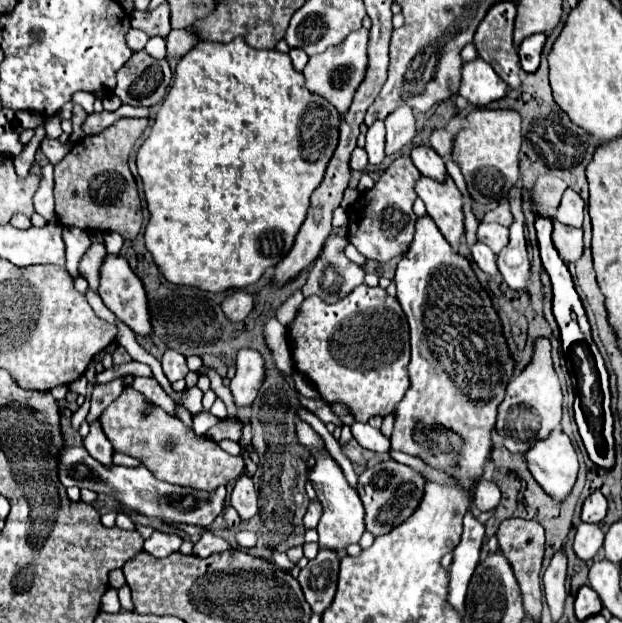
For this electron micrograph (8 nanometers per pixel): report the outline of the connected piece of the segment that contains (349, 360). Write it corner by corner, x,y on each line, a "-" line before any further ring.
360,284
346,298
336,304
326,304
318,296
304,298
294,320
288,328
290,354
294,370
308,378
328,404
344,404
350,408
358,422
368,422
372,416
388,416
408,390
408,362
410,362
410,336
406,314
396,298
388,296
382,288

